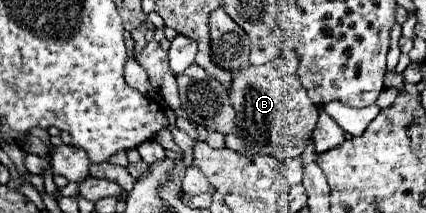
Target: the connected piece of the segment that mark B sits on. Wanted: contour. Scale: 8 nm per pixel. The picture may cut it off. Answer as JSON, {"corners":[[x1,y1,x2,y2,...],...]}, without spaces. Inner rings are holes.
{"corners":[[274,60,262,66,250,64,238,70,232,78,228,98,236,110,236,126,234,132,226,134,224,142,226,148,244,156,270,154,280,162,300,156,306,146,306,138,312,136,312,130,320,114,318,106,310,102,306,90,302,90,302,84,298,84,296,76,284,74],[286,128,288,134,284,134]]}

